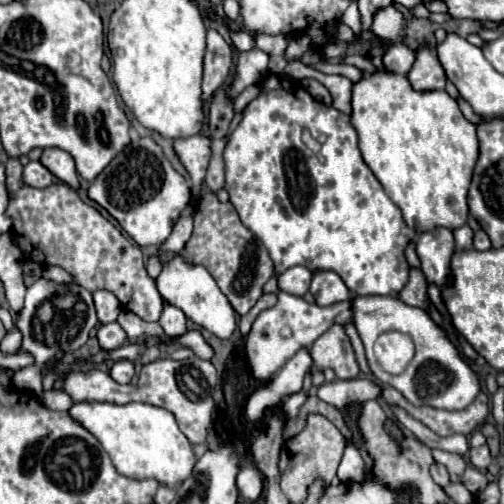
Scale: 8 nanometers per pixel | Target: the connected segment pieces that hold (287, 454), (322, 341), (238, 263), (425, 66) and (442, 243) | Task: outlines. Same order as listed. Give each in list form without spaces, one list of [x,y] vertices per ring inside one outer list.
[[[310,416],[308,426],[292,440],[282,446],[280,454],[280,474],[282,474],[282,490],[290,502],[302,502],[306,498],[306,488],[314,480],[316,474],[322,476],[324,482],[330,482],[336,476],[338,462],[344,452],[344,436],[340,430],[322,416]]]
[[[334,324],[320,338],[316,338],[308,348],[308,352],[312,356],[310,374],[332,368],[336,376],[342,380],[356,380],[360,376],[360,368],[354,360],[352,344],[344,334],[344,326],[340,324]]]
[[[212,192],[202,194],[194,214],[192,238],[180,254],[188,262],[202,264],[210,270],[218,288],[240,316],[256,304],[256,300],[262,296],[262,286],[274,274],[274,264],[264,244],[240,222],[234,206],[230,202],[220,202]]]
[[[428,42],[416,50],[416,60],[408,72],[408,80],[416,90],[442,90],[446,86],[446,72]]]
[[[432,228],[422,232],[416,242],[420,268],[428,282],[444,286],[450,280],[450,256],[454,254],[454,238],[450,228]]]

